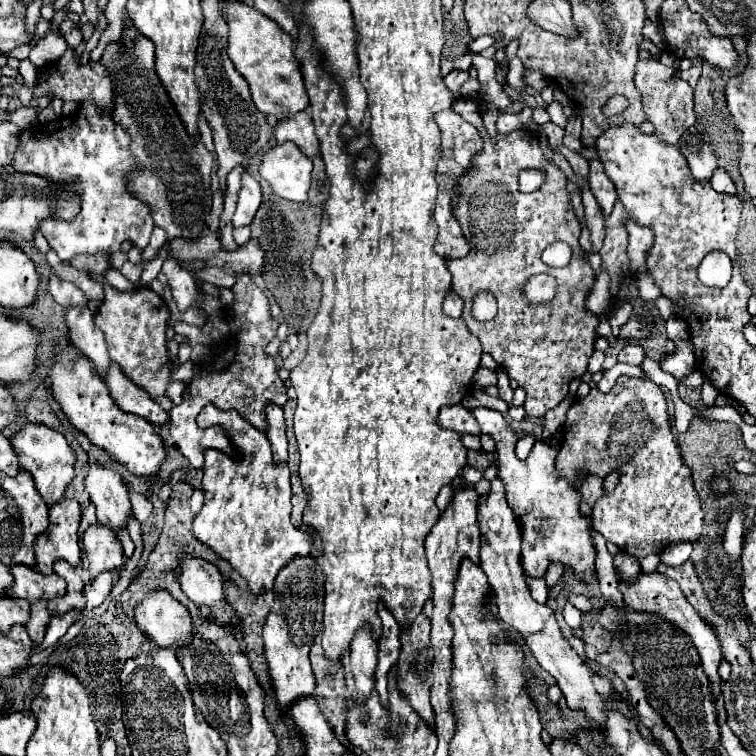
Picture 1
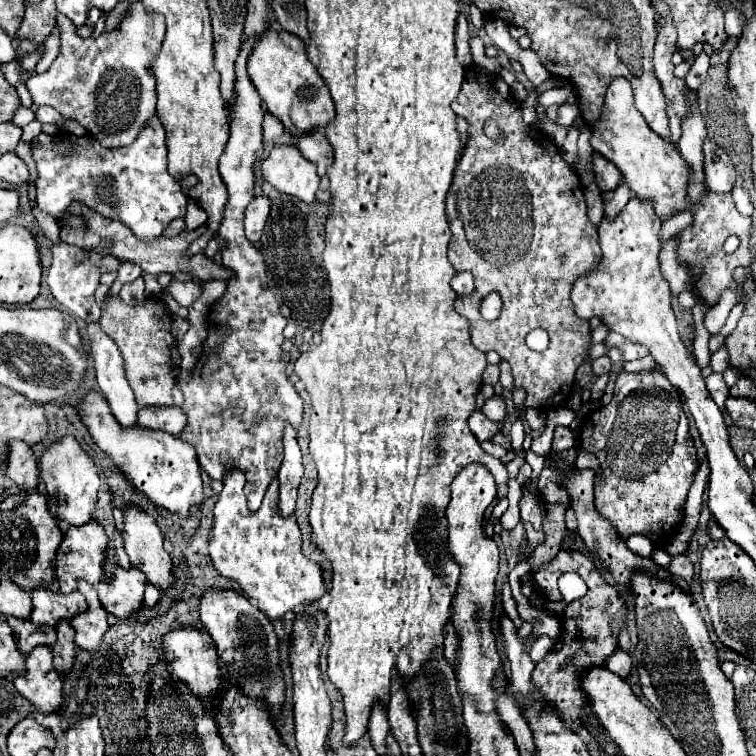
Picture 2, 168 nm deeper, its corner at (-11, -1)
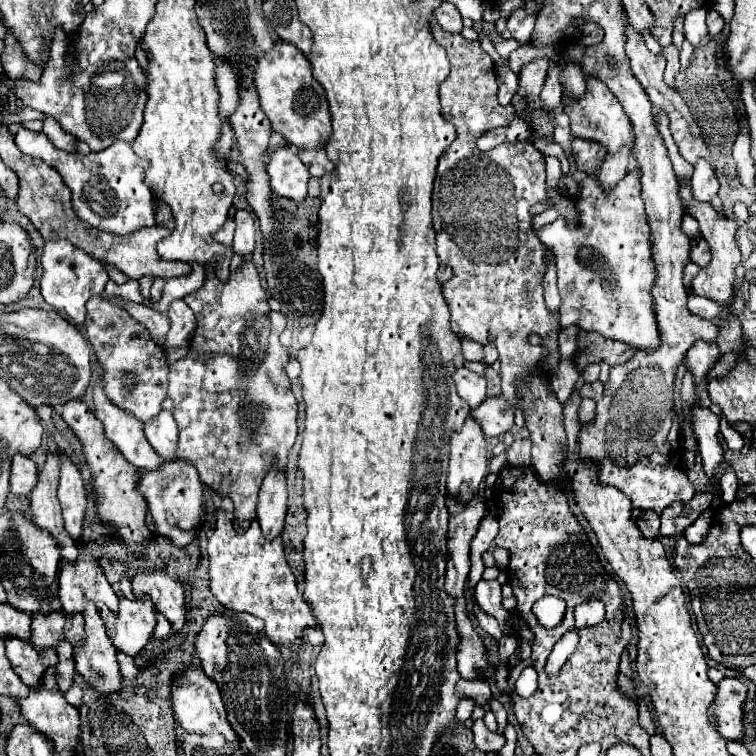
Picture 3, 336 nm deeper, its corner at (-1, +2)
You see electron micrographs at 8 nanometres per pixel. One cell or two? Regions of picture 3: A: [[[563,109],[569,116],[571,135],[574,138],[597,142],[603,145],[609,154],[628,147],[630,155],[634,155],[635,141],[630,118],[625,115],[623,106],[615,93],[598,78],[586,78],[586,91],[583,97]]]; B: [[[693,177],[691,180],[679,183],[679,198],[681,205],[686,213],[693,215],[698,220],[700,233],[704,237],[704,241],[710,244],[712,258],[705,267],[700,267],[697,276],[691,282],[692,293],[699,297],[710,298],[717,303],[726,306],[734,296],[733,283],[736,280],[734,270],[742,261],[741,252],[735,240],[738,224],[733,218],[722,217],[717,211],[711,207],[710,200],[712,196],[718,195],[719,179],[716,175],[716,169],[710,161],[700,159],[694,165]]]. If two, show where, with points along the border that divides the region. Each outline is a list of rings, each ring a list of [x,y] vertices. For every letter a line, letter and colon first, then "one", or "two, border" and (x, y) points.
A: one
B: two, border (690, 181), (692, 196), (696, 200), (709, 203)

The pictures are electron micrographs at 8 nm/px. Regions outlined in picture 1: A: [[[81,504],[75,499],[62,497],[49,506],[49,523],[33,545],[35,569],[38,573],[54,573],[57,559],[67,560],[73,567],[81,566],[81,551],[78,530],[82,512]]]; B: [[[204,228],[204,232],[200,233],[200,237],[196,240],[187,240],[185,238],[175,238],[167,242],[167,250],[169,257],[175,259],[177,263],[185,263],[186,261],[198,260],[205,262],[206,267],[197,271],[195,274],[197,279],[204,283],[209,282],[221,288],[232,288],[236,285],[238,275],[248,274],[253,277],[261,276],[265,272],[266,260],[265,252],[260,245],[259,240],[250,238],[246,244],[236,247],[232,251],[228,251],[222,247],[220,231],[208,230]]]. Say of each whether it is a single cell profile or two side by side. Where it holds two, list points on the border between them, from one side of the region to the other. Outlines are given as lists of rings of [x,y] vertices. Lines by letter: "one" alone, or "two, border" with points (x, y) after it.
A: one
B: one

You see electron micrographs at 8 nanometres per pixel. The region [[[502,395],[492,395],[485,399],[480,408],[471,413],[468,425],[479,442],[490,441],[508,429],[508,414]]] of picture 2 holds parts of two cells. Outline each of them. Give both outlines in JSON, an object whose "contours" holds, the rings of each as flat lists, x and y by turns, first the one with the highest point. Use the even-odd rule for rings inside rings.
{"contours":[[[492,395,484,400,485,403,482,404,480,411,493,421,507,422,509,418,503,398,502,395]],[[480,408,471,413,468,425,479,442,490,441,497,433,505,432,508,429,507,422,497,422,489,419,480,411]]]}

